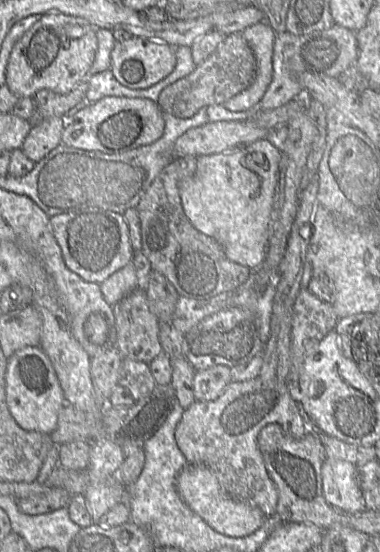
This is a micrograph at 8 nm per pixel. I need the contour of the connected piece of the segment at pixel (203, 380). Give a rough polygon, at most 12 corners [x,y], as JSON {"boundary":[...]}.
{"boundary":[[231,369],[197,370],[193,392],[214,401],[232,382]]}

